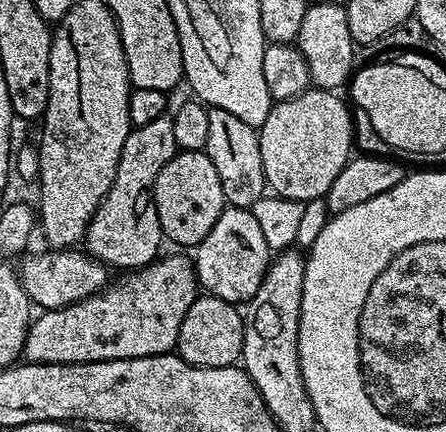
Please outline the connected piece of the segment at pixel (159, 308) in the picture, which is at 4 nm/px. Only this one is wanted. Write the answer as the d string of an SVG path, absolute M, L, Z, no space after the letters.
M165 255L78 303L43 310L31 322L22 350L25 362L95 363L171 354L178 346L180 324L200 294L200 284L187 256Z

